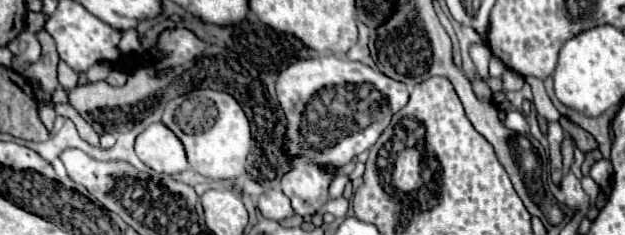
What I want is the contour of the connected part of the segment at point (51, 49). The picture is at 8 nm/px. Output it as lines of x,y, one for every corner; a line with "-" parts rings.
44,30
38,32
38,40
42,46
42,56
38,62
30,64
28,70
24,72
26,78
36,78
42,82
42,88
46,90
46,94
50,94
56,86
58,86
58,78
56,78
56,66
58,66
58,50
56,44
52,42
52,36
46,34

